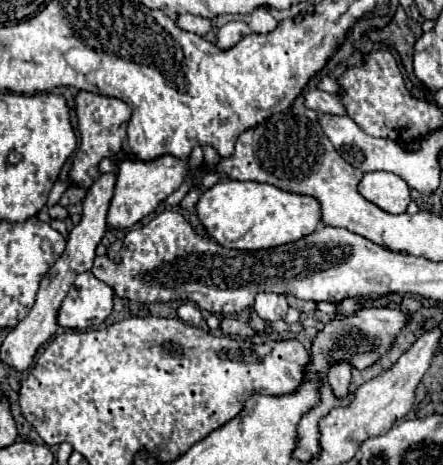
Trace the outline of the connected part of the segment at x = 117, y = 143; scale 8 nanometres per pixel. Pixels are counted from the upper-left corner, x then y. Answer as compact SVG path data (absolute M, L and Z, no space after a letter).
M77 92L75 94L75 114L77 114L77 124L79 124L81 144L75 154L73 164L69 168L69 182L71 182L71 186L89 190L93 186L93 182L101 176L101 172L97 168L99 162L103 158L109 158L123 150L123 144L127 138L127 122L131 118L131 108L119 98L99 96L93 92Z

